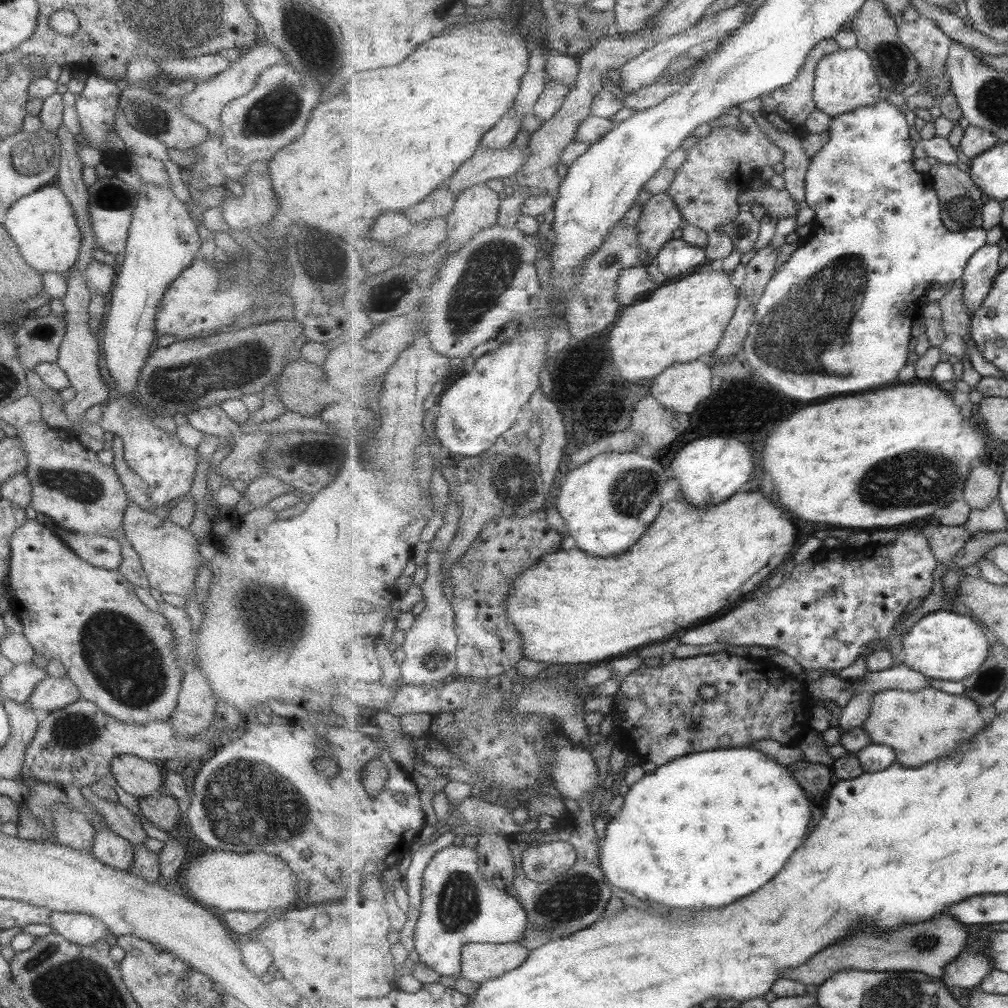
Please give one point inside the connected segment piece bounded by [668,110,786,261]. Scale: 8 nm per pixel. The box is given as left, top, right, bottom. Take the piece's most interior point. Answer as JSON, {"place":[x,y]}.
{"place":[717,170]}

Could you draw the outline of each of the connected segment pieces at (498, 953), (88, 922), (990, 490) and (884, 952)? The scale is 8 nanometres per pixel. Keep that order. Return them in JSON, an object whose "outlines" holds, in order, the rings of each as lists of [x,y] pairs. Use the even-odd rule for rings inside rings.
{"outlines":[[[[470,943],[463,948],[463,974],[477,983],[500,978],[518,970],[530,958],[531,950],[522,943]]],[[[52,911],[50,924],[52,932],[62,935],[74,944],[90,946],[98,940],[105,940],[110,934],[104,921],[98,917],[84,913],[69,913]]],[[[987,462],[976,464],[966,485],[965,499],[973,509],[988,509],[1001,496],[1003,477]]],[[[950,912],[938,914],[932,920],[904,926],[898,932],[892,934],[882,934],[876,932],[874,928],[866,928],[858,932],[852,938],[846,938],[842,944],[842,952],[838,954],[838,948],[828,948],[824,954],[816,956],[814,962],[808,962],[808,966],[802,966],[800,970],[788,970],[786,976],[791,979],[800,981],[804,984],[815,984],[822,986],[829,978],[840,971],[849,971],[850,968],[862,971],[916,971],[932,975],[934,978],[946,978],[946,968],[960,958],[962,953],[967,949],[968,942],[973,936],[964,924]]]]}

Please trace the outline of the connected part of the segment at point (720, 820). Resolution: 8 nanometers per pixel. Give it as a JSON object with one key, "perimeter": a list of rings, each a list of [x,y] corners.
{"perimeter":[[[727,748],[724,750],[708,750],[696,754],[688,754],[679,757],[670,765],[660,767],[654,774],[646,774],[640,782],[631,787],[630,792],[625,796],[625,803],[620,812],[607,824],[606,838],[601,842],[601,863],[608,881],[625,890],[640,896],[642,900],[650,898],[650,902],[660,902],[672,908],[690,908],[690,910],[706,910],[706,908],[722,908],[730,906],[756,890],[760,890],[764,884],[774,880],[792,854],[804,844],[810,824],[814,820],[814,808],[812,808],[812,797],[799,783],[789,766],[784,766],[768,758],[764,752],[746,748]]]}

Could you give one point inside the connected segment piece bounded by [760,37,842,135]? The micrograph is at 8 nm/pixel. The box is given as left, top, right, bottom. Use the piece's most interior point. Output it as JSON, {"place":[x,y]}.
{"place":[788,109]}

